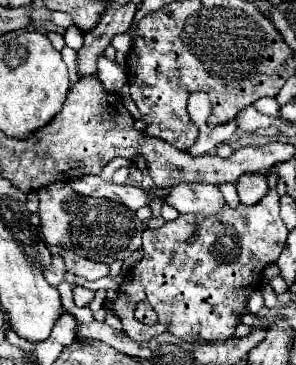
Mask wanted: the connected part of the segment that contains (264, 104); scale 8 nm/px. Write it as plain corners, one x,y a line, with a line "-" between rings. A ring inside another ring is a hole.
264,97
264,99
260,99
260,101
256,101
254,103
254,107
256,107
256,111
260,111
262,115
270,115
270,117
278,117
280,115
280,107
276,105
276,99
272,97

